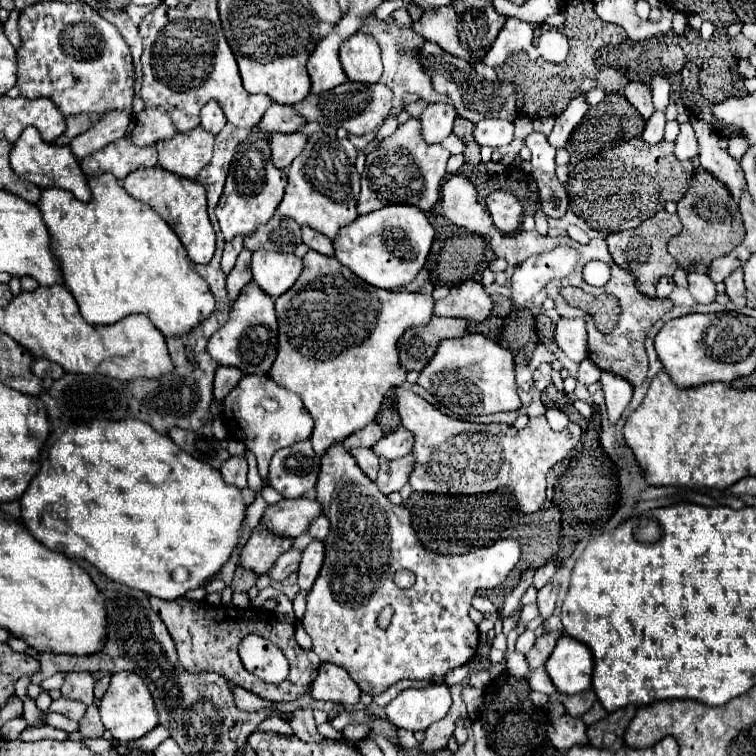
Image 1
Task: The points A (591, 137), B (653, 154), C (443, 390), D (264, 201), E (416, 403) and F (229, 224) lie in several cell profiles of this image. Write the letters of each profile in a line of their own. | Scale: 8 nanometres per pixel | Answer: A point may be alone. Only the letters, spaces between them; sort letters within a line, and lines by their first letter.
A
B
C
D F
E

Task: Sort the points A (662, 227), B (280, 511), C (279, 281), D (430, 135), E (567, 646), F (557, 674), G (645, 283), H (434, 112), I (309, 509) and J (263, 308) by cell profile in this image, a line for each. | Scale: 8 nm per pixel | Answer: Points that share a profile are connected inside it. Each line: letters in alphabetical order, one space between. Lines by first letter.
A G
B I
C
D H
E F
J

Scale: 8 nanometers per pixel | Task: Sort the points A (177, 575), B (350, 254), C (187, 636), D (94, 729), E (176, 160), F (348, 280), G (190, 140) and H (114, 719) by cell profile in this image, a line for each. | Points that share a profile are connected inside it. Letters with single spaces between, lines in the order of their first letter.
A
B
C
D
E G
F
H

